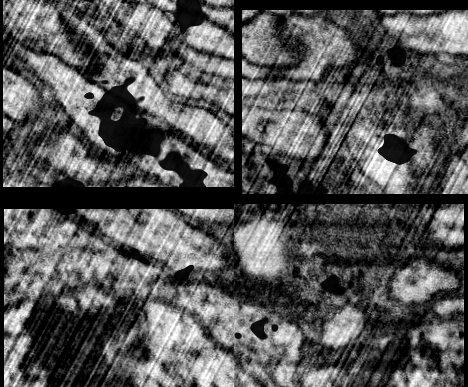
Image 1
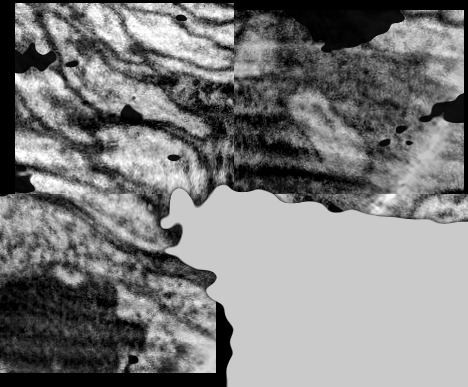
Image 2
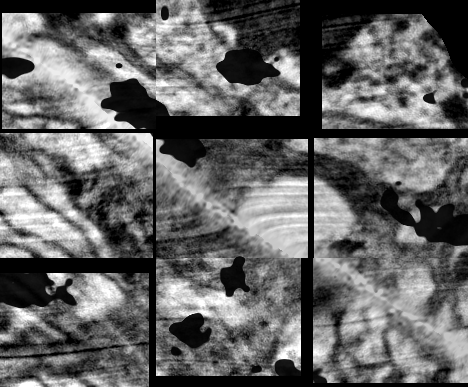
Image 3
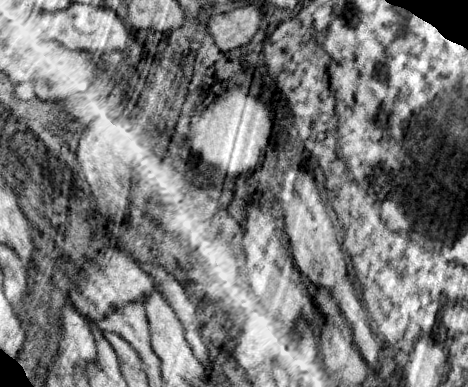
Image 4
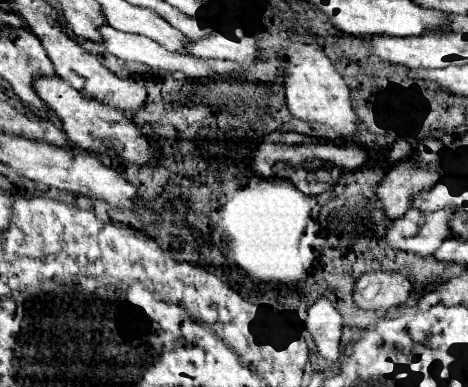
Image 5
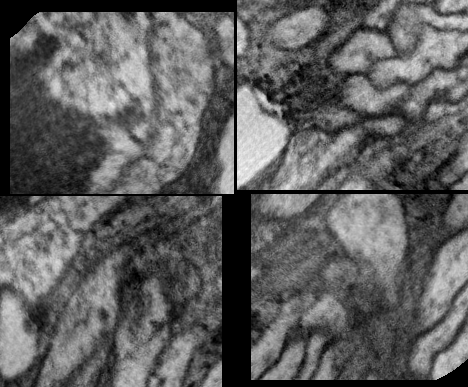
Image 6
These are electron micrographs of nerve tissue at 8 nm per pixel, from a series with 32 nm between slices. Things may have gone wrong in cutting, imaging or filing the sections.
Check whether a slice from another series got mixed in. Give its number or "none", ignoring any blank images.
none

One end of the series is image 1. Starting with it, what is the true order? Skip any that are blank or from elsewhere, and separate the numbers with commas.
1, 4, 2, 3, 5, 6

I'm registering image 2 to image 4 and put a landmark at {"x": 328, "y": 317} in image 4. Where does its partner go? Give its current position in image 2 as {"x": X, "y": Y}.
{"x": 96, "y": 176}

